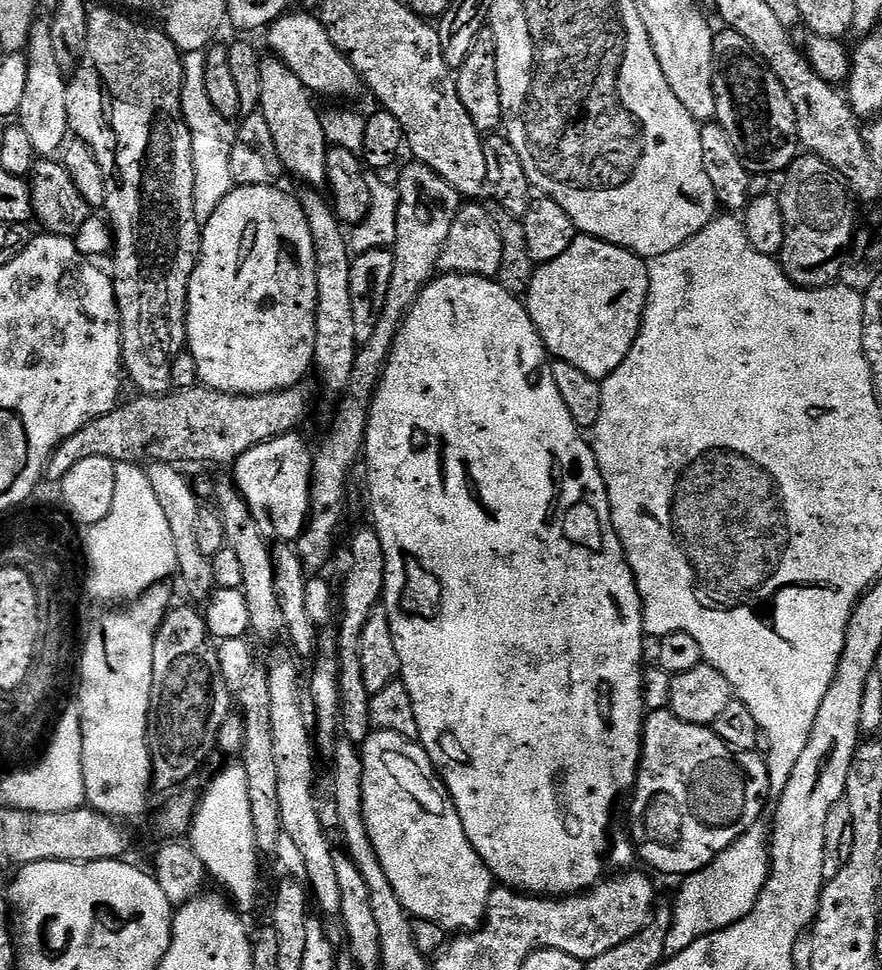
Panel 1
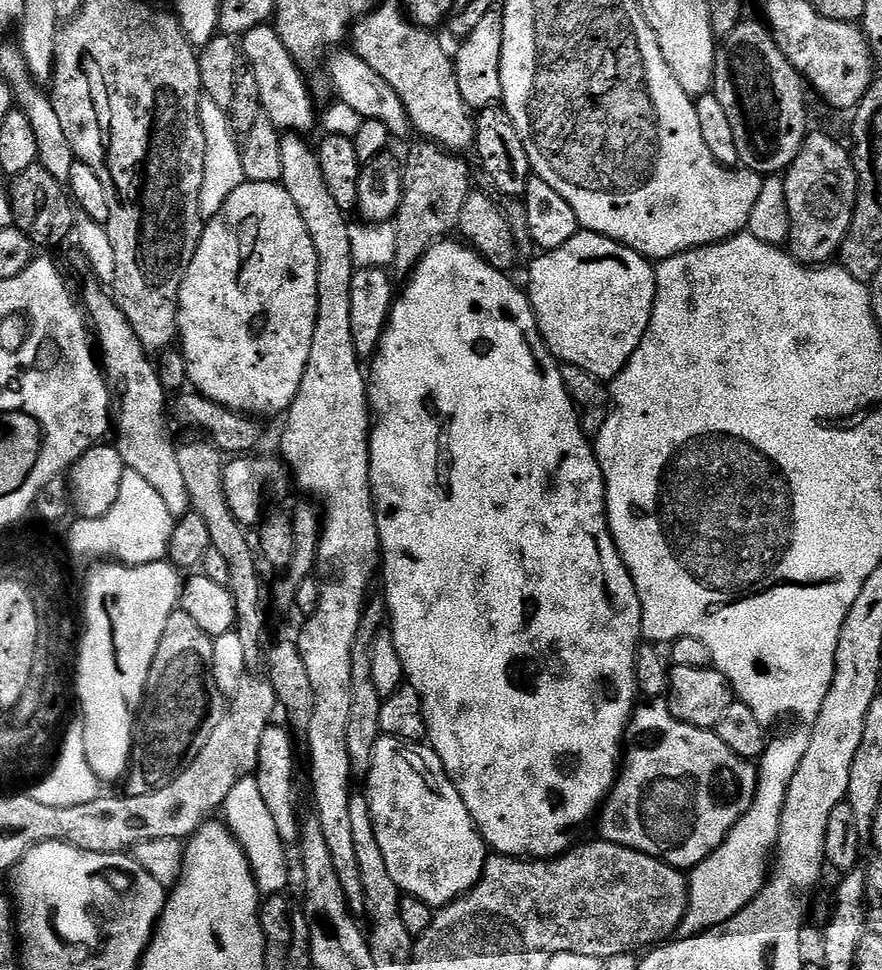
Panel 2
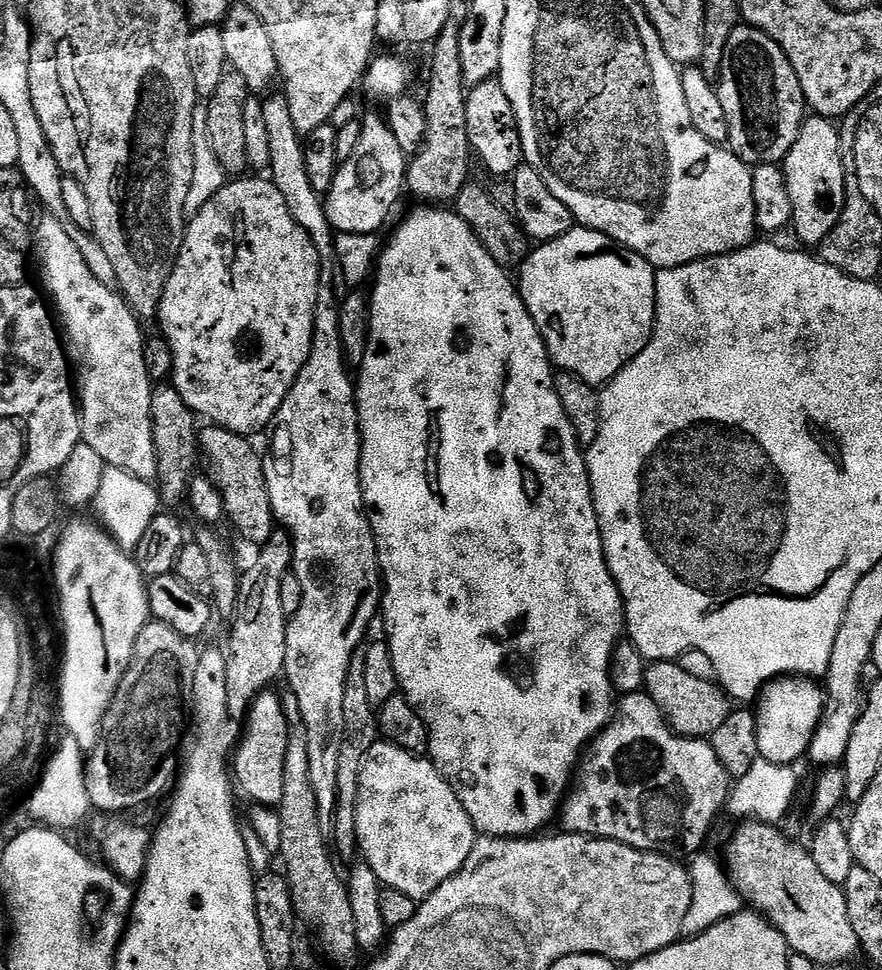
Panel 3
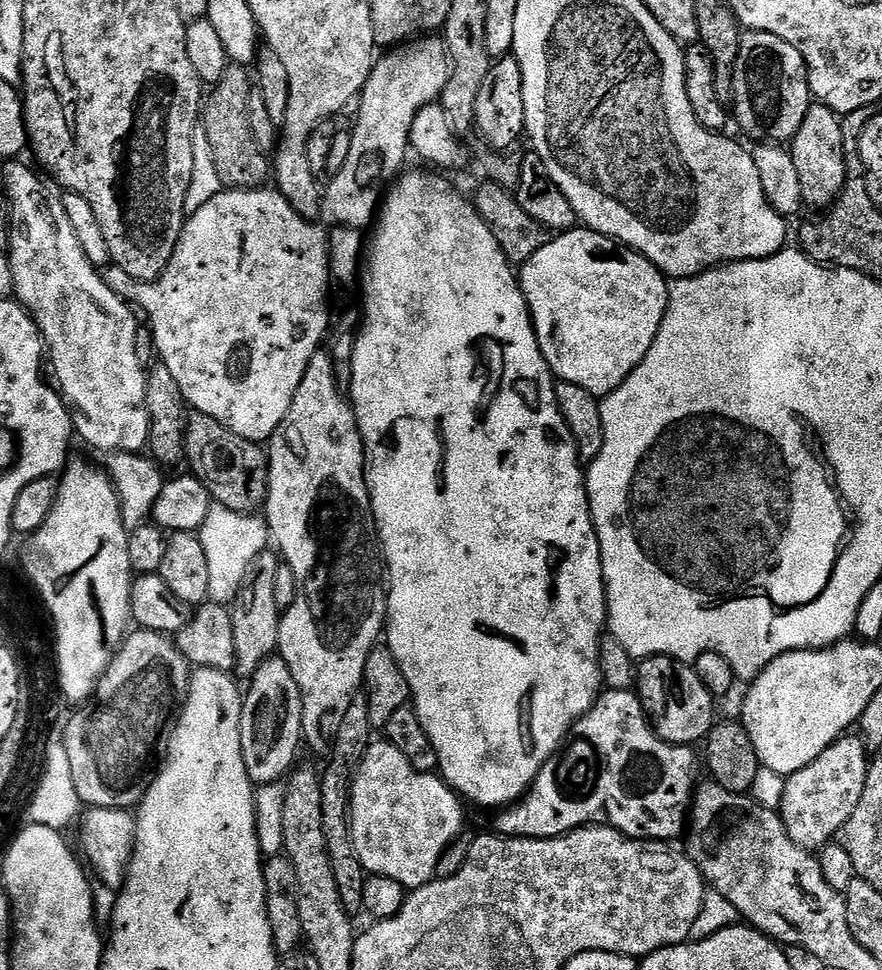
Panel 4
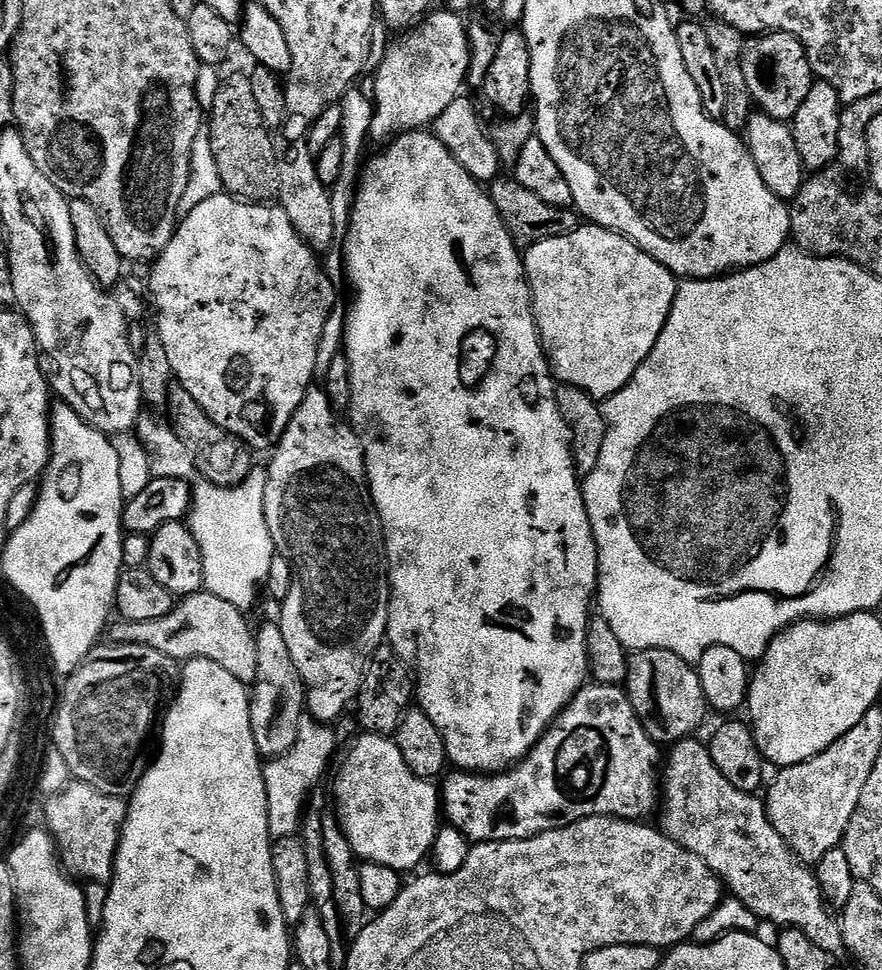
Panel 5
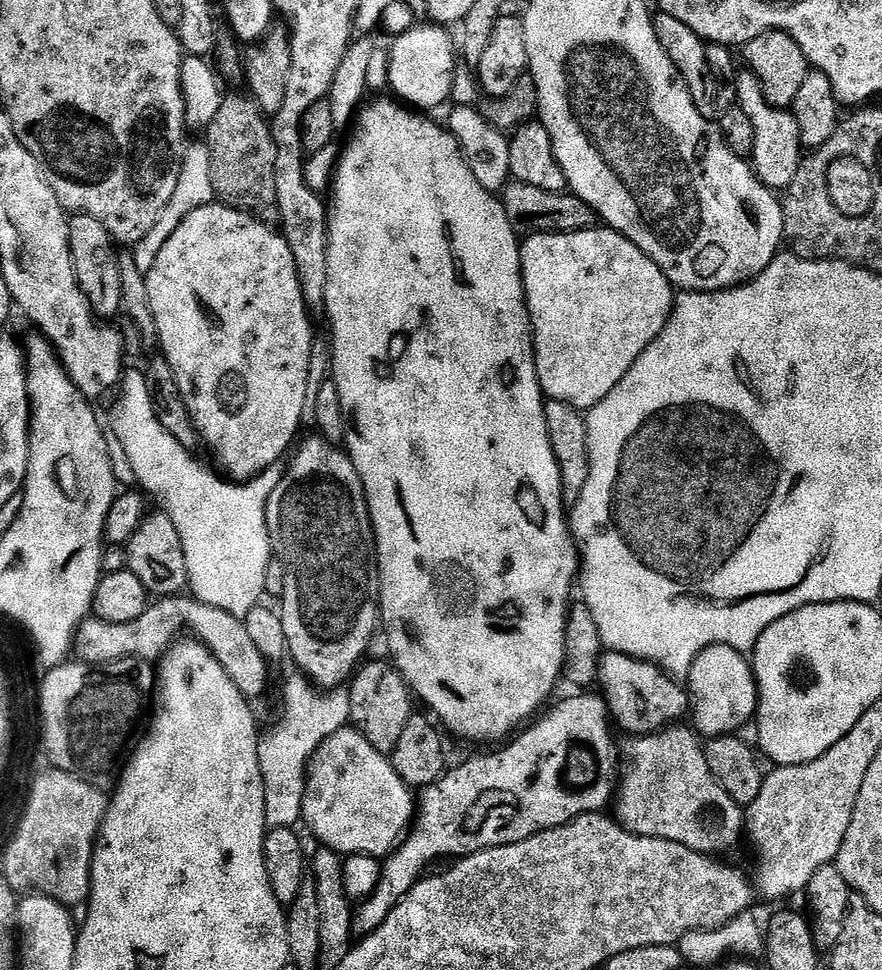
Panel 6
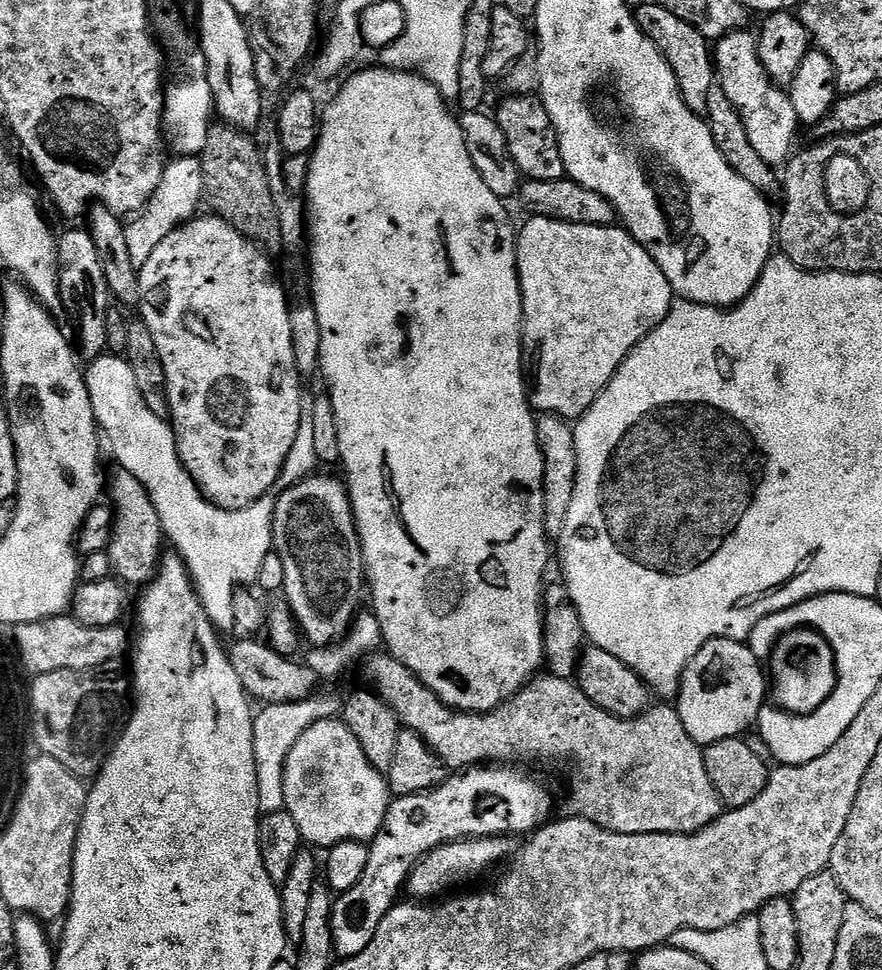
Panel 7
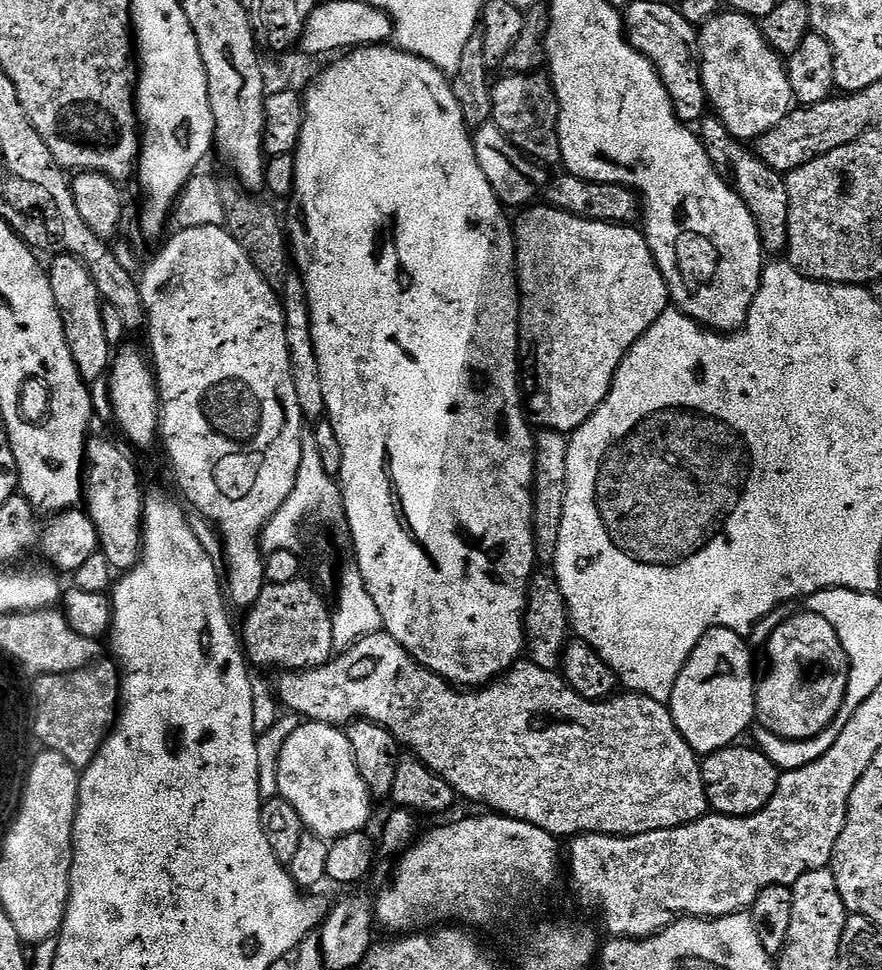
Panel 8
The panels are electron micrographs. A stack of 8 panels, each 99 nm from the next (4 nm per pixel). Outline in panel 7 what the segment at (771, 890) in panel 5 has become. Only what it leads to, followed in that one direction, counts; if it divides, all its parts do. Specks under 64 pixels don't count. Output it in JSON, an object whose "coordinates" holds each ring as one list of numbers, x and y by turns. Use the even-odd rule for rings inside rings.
{"coordinates":[[376,654,371,658,373,658,373,660,368,664,368,676,372,680,376,680,376,685,374,685,376,695,381,696,381,698,391,706,392,715,397,716,401,725,403,725,407,731,409,728,410,731,417,732,417,734,420,735,417,737,432,749,432,753,442,761,445,769,467,770,477,766,520,766,523,765,523,760,541,760,544,764,564,764,569,760,569,762,573,764,573,768,568,772,568,780,572,783,572,808,576,811,573,813,581,820,589,820,598,826,602,826,606,830,610,830,614,834,622,834,623,836,646,836,648,834,654,834,655,832,658,834,670,834,671,836,690,836,703,832,705,828,709,828,710,825,716,823,722,815,720,795,716,793,714,786,710,782,710,776,706,774,706,762,704,761,701,745,695,744,690,738,690,734,686,734,686,726,680,720,680,715,676,713,675,707,656,708,656,706,652,706,649,707,643,716,636,716,633,720,623,720,614,714,610,714,606,710,602,710,598,706,594,706,594,702,590,702,590,698,586,698,586,694,580,689,579,683,573,682,572,680,563,680,551,674,544,674,539,678,533,679,513,700,507,700,502,707,496,708,493,712,485,712,483,714,458,712,454,708,446,707,446,705,444,705,402,661,397,660,395,656,391,654]]}

